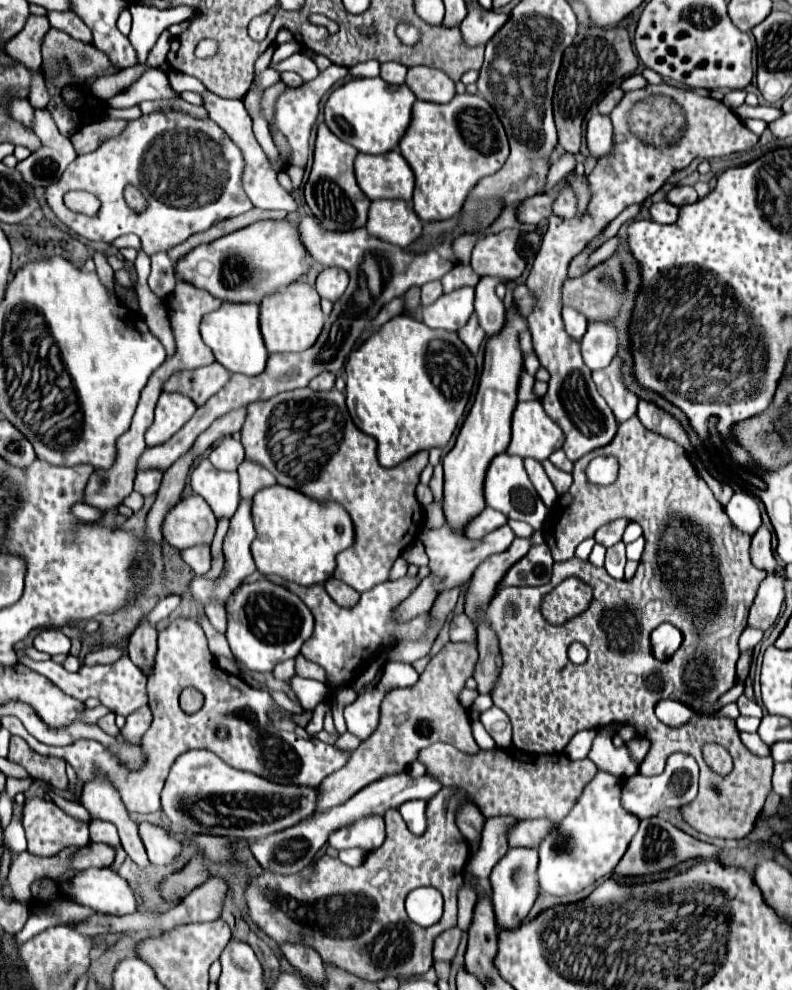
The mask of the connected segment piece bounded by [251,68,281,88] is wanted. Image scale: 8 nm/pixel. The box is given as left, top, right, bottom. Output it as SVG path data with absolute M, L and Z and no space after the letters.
M265 70L265 72L261 72L259 74L259 78L255 78L255 82L253 82L253 86L251 88L255 88L255 84L259 86L259 88L269 88L271 84L275 84L275 82L279 82L281 78L279 78L279 72L275 72L275 70Z

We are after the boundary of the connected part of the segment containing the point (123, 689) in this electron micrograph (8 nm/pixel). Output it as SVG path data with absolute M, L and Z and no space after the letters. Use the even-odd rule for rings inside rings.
M125 654L121 660L117 660L115 664L99 664L99 666L83 666L77 672L67 672L61 664L55 664L53 660L49 662L37 662L31 660L27 656L19 658L19 664L23 664L25 668L43 674L45 678L49 678L57 688L61 688L65 694L85 702L87 698L99 698L99 702L103 706L107 706L111 712L121 714L121 716L129 716L131 712L135 712L137 708L147 704L147 678L139 672L139 668L135 668L135 664L129 660L129 656Z

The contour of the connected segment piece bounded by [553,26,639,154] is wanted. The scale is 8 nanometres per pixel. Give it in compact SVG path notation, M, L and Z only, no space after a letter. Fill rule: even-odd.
M623 26L617 28L589 28L585 38L577 44L571 44L561 60L561 68L557 74L555 96L553 96L553 112L555 126L559 132L559 146L565 152L577 154L581 148L581 126L595 102L599 102L611 88L619 86L627 76L631 76L639 66L639 58L631 48L629 34Z

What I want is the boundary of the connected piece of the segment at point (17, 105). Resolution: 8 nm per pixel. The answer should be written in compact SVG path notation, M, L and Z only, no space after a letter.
M13 98L7 106L7 112L11 114L13 120L21 122L27 130L33 130L33 120L35 120L35 114L33 114L33 108L29 104L27 98Z

